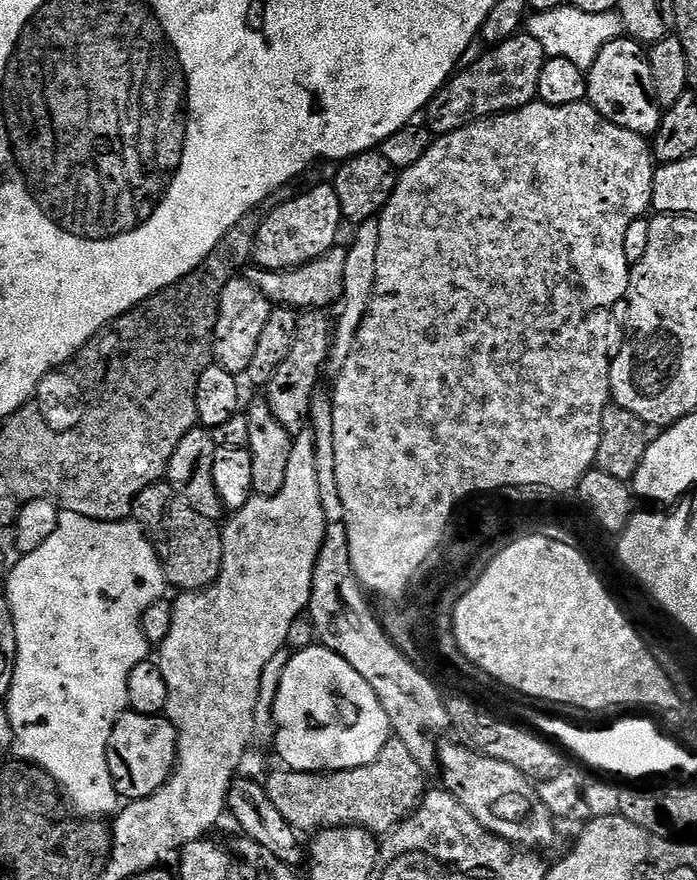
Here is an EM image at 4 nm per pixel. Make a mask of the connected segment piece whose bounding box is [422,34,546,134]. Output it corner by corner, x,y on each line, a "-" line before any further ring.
517,34
506,42
489,47
474,66
460,68
434,93
422,113
428,131
433,134
453,132
475,120
525,108
537,99
538,74
542,74
545,59
538,38
527,34

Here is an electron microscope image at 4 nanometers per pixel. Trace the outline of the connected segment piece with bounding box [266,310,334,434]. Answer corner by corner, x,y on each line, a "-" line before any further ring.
304,310
298,315
298,332
290,355
274,370
274,378
266,386
266,399
274,418
286,426
286,430
299,434
309,427
310,406
317,393
318,376
328,361
328,351
332,346
333,321
324,310

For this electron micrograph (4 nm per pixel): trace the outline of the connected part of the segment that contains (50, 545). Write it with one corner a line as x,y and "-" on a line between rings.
61,511
58,518
58,526
42,546
33,552
25,552
19,557
20,561
11,565
6,581
6,595
10,602
10,610
14,614
14,630
18,634
18,658
14,670
14,682
10,686
6,697
6,707
10,726
12,727
11,751
16,752
15,759
25,764
34,764
50,778
55,780
62,789
69,805
84,818
104,818
106,814
113,815
120,806
120,797
116,793
114,782
110,778
110,766
108,765
108,743
110,734
118,722
122,713
129,711
128,683
130,682
130,670
138,666
138,662
149,659
150,645
146,634
142,634
140,619
145,610
154,602
165,599
166,581
164,571
160,565
160,559
156,556
154,546
144,535
139,524
131,519
115,520
114,522
102,522
94,518
86,518
82,514

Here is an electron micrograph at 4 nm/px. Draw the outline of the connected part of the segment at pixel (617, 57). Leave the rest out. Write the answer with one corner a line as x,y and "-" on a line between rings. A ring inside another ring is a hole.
621,38
602,46
602,50
587,69
587,103
614,126
651,138
658,130
662,109
652,94
652,75
645,49
631,38

